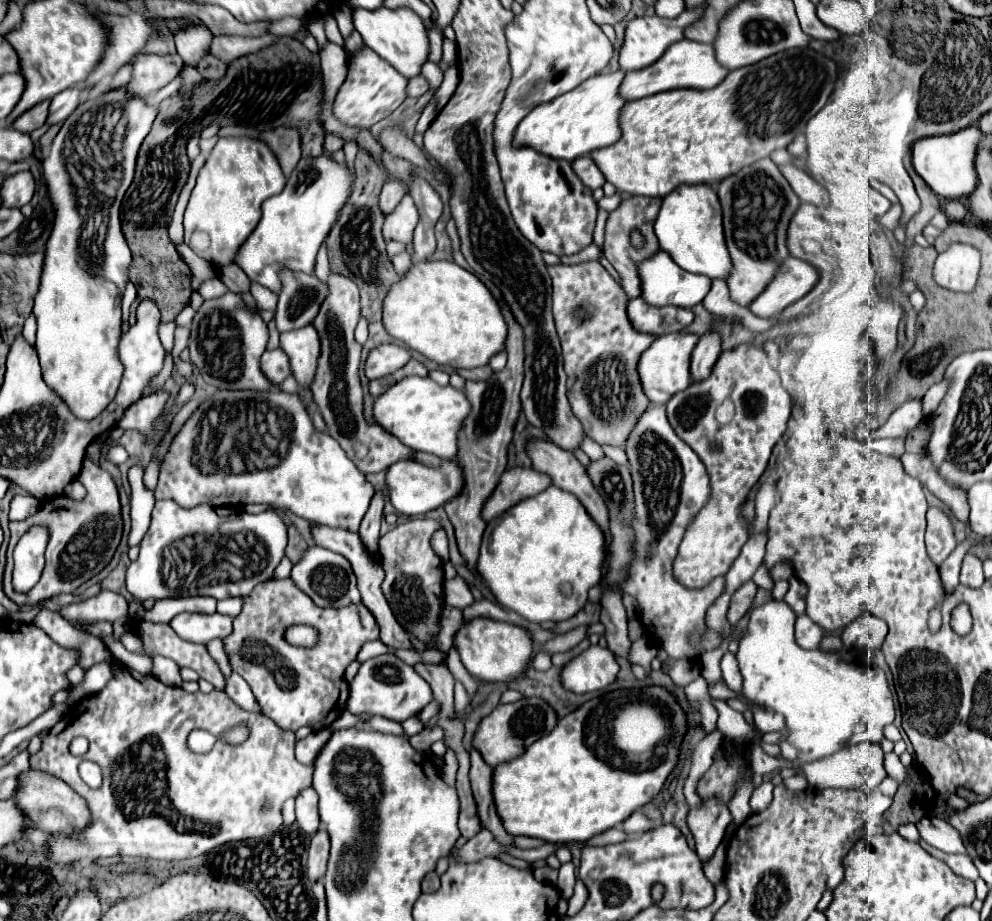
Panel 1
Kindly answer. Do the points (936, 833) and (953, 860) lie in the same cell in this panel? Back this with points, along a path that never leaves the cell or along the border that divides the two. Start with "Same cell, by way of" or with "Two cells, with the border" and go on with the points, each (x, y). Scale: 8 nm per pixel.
Two cells, with the border (921, 839), (924, 839), (928, 844), (930, 844), (930, 846), (933, 846), (934, 848), (941, 850), (942, 852), (947, 852), (948, 854), (967, 854)

